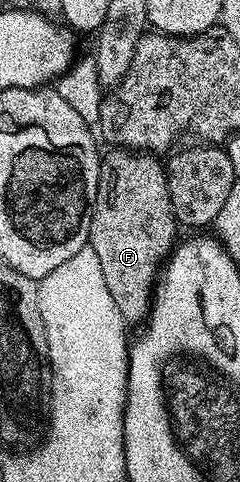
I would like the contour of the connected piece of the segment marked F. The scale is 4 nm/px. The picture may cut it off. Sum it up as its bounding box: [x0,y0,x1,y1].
[89,148,179,323]

